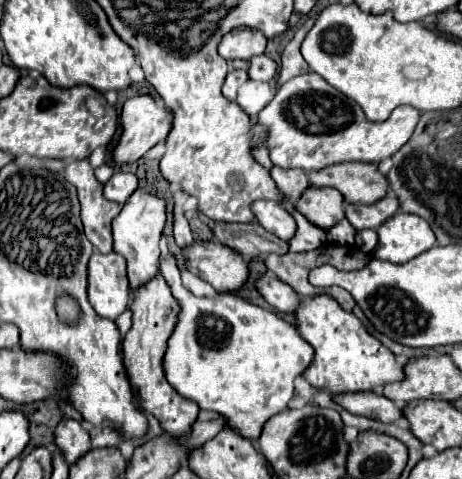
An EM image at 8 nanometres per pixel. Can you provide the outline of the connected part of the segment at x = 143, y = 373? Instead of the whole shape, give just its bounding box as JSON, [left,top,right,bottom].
[122,274,198,438]

